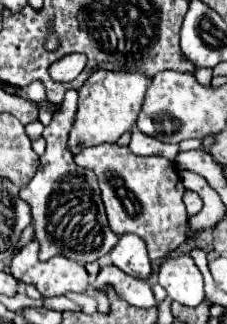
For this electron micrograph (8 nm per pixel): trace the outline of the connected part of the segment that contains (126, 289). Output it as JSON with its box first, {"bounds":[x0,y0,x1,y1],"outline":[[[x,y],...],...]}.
{"bounds":[93,266,155,308],"outline":[[[115,266],[101,268],[97,280],[93,282],[93,288],[101,290],[101,292],[105,292],[107,286],[113,286],[117,296],[123,298],[129,306],[135,306],[135,308],[155,306],[155,296],[153,296],[149,282],[147,280],[135,280]]]}

